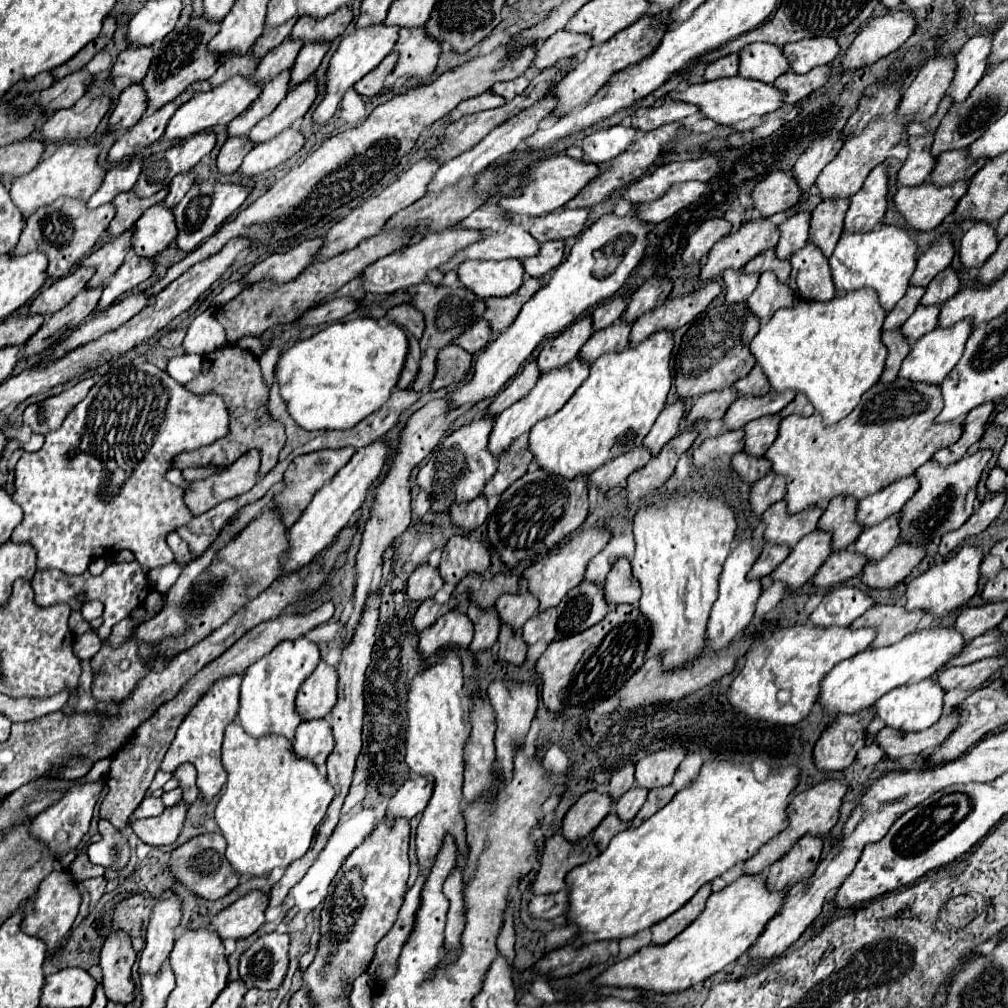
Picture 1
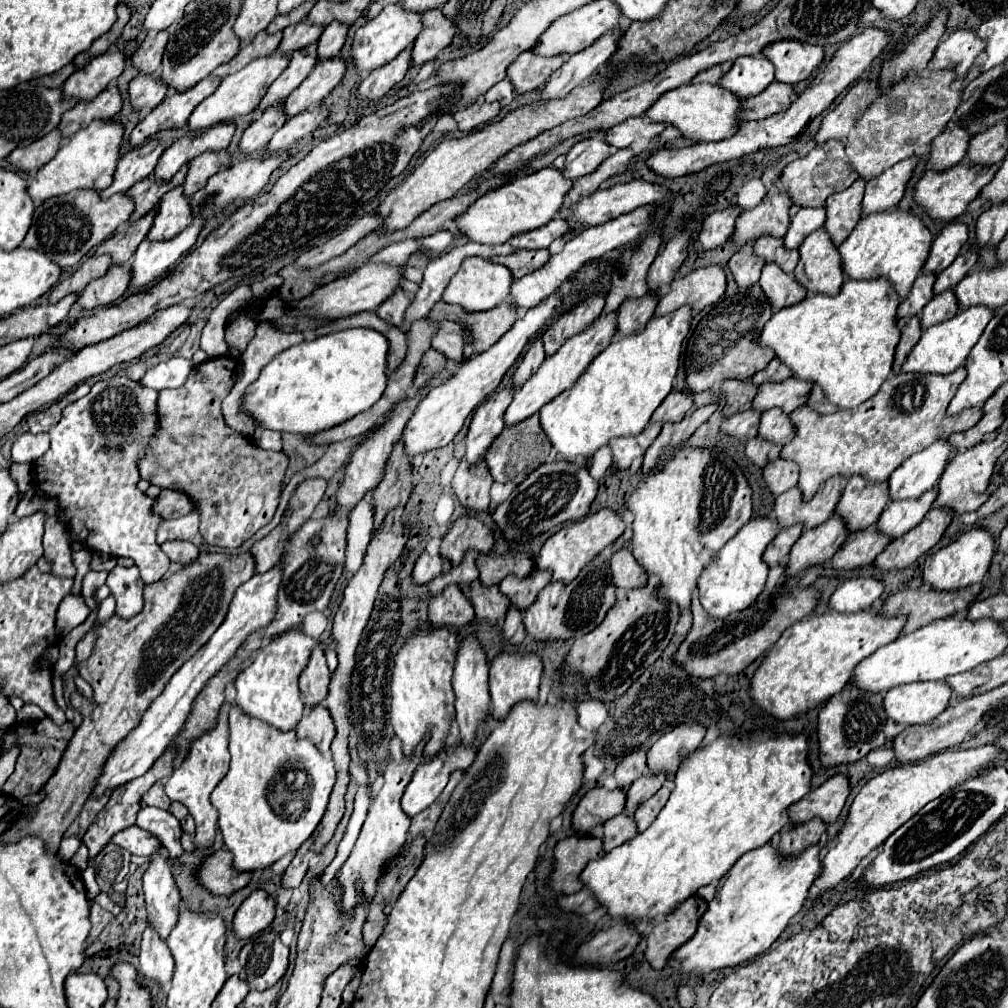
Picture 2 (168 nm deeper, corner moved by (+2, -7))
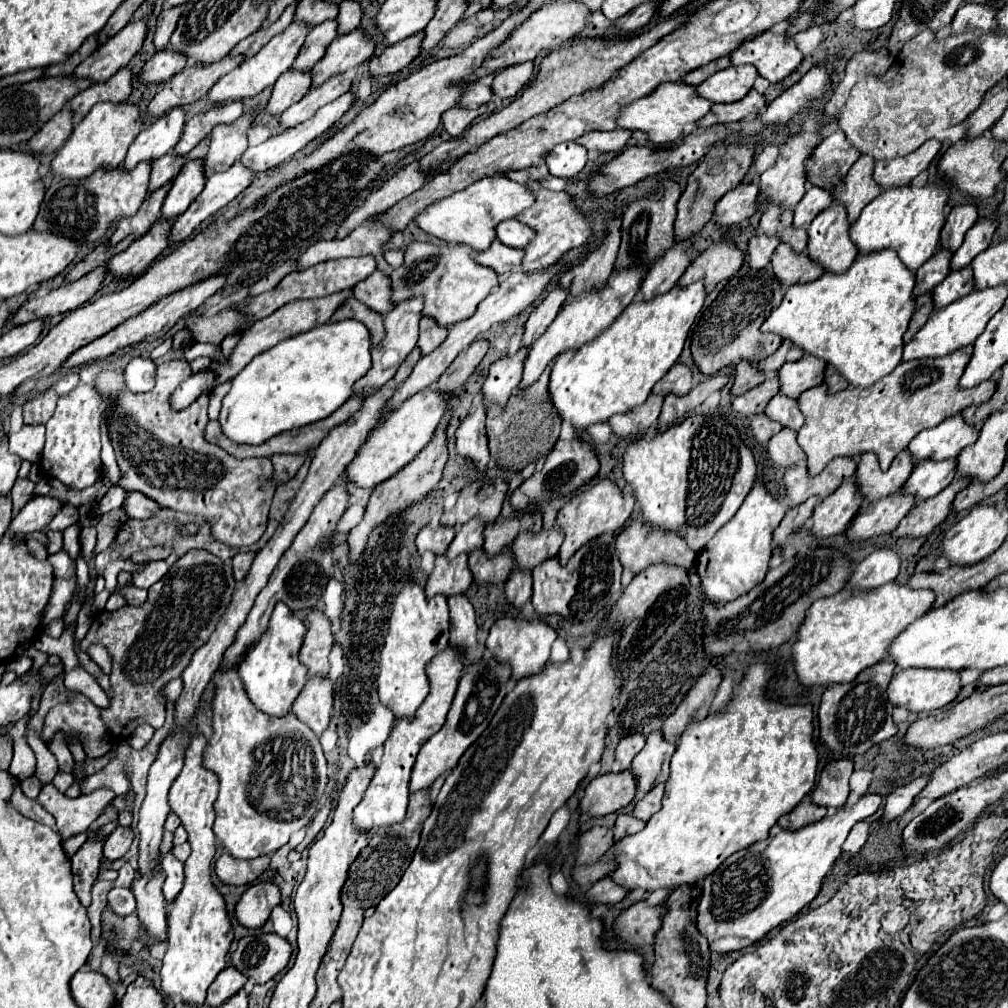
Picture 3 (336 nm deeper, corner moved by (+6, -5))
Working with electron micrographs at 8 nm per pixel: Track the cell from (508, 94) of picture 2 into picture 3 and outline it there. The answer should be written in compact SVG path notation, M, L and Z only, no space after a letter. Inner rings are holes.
M483 80L467 86L467 92L463 94L463 100L459 100L459 108L479 108L481 104L493 100L491 86L487 86Z

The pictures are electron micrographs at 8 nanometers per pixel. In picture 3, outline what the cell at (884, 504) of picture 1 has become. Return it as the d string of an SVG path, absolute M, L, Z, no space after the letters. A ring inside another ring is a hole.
M961 412L943 420L935 428L921 430L909 444L909 452L913 454L915 464L925 458L947 460L955 458L965 446L973 444L979 436L979 426L963 420Z

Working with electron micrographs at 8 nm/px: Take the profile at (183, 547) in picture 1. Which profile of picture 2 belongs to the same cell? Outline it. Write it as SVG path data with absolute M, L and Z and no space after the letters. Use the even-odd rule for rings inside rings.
M171 540L163 544L163 552L169 556L171 562L177 562L181 566L187 566L191 562L195 562L195 558L199 558L201 550L191 544L191 542L179 542L179 540Z

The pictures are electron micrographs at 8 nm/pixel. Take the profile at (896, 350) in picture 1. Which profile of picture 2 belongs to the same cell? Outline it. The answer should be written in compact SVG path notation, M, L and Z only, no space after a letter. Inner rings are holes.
M911 316L911 318L901 318L897 322L897 328L901 332L901 340L895 348L895 362L893 362L893 374L899 374L901 364L905 362L907 354L911 352L911 348L917 344L917 340L921 338L921 326L919 326L919 318Z

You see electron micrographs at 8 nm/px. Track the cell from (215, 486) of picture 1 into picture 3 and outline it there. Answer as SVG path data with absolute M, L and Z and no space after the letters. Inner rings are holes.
M127 492L123 504L121 504L123 512L129 518L137 518L137 520L145 520L151 518L155 512L159 512L159 504L155 504L151 498L139 494L139 492Z

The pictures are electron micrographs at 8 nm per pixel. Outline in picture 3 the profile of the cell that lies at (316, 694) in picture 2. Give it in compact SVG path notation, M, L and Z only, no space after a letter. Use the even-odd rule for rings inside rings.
M313 608L307 612L307 634L301 646L301 662L307 666L309 676L327 676L329 672L329 654L333 648L333 632L329 618Z

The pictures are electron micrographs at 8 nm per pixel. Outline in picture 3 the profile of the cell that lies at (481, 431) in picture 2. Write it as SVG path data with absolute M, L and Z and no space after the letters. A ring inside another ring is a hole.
M521 346L515 354L509 354L505 358L499 358L491 364L489 376L483 384L483 400L485 404L505 404L511 396L513 388L519 386L521 374L523 374L523 360L527 356L529 348Z

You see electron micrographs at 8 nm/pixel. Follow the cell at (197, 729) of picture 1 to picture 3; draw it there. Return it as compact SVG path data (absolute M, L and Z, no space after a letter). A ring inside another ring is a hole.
M197 734L185 752L185 766L175 778L169 790L169 806L187 830L187 842L191 844L191 854L185 860L185 886L175 902L167 904L169 922L169 944L161 968L161 988L163 992L181 1002L205 1004L205 994L215 976L227 968L227 952L233 942L233 926L225 910L225 898L219 894L211 882L211 860L215 856L215 834L213 802L219 792L217 776L203 768L203 750L207 744L205 734Z

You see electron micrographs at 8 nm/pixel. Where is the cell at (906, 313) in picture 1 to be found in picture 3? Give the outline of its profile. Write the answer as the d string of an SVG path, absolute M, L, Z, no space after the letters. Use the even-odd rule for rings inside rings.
M939 248L937 254L927 260L919 270L917 270L917 282L915 282L915 296L921 296L923 292L933 290L941 280L947 278L947 274L951 272L949 264L951 264L951 256L953 252L947 248Z

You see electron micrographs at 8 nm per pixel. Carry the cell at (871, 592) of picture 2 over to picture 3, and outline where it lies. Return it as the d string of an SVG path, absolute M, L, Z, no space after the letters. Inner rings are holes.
M877 548L863 562L855 566L853 576L849 578L851 588L877 588L881 584L893 582L899 574L901 558L893 548Z

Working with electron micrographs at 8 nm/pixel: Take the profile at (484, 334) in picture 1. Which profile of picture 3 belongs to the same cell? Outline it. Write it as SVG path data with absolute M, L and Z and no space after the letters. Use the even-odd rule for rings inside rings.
M421 318L421 322L419 322L419 342L417 342L421 354L433 352L445 338L447 338L447 328L439 326L431 318Z

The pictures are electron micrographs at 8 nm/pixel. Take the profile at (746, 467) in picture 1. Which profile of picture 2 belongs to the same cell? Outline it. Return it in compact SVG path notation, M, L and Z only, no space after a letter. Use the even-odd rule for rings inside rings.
M751 438L745 444L745 458L751 460L755 466L765 468L765 464L775 462L775 458L779 458L779 450L781 450L781 446L775 446L761 438Z

